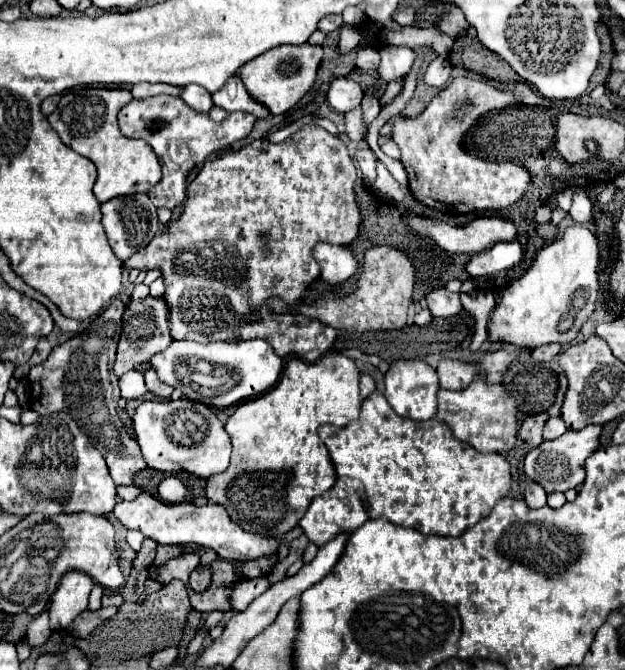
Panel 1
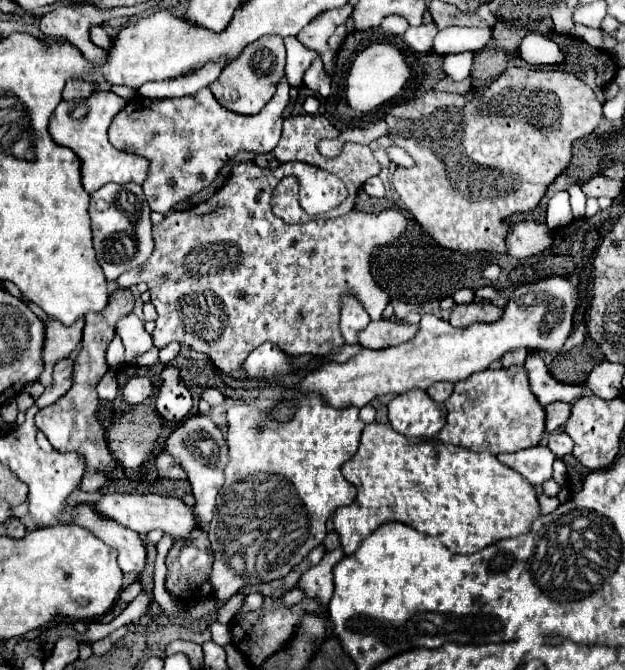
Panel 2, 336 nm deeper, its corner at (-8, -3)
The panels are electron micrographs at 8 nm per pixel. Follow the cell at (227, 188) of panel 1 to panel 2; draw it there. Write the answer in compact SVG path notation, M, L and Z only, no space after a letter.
M243 162L233 168L233 174L223 188L207 202L183 212L169 212L161 224L153 226L153 254L141 264L117 278L119 286L133 286L145 282L151 292L151 304L157 310L157 322L153 332L153 344L163 348L169 342L191 346L195 352L203 352L211 362L229 378L245 382L247 372L243 366L251 350L263 342L275 344L289 356L299 354L327 354L333 348L341 348L345 342L339 332L341 294L353 292L363 304L371 320L379 320L389 296L373 282L369 272L369 256L373 248L383 246L399 238L405 232L409 218L401 210L383 210L381 214L363 214L351 210L339 218L317 218L307 224L287 224L279 220L271 210L271 194L281 178L295 176L299 180L301 206L307 212L323 214L339 206L347 198L347 186L337 176L321 168L313 168L301 162L281 164L275 170L265 170L253 162Z

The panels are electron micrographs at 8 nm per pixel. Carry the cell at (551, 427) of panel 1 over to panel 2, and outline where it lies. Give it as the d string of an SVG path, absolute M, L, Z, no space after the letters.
M553 432L553 434L547 438L547 446L549 446L549 450L551 450L557 458L563 458L565 454L571 454L571 450L573 450L573 440L571 440L565 432Z

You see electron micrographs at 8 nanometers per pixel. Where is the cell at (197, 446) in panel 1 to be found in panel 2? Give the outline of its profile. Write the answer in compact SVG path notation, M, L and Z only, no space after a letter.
M191 416L185 424L177 426L167 444L165 450L171 452L179 464L183 464L185 472L189 474L189 482L193 488L193 496L195 496L195 504L191 508L193 518L197 522L199 528L207 526L213 518L213 510L215 510L215 500L217 494L223 486L223 468L225 468L225 460L227 460L227 448L225 448L225 436L223 432L207 418L207 416Z

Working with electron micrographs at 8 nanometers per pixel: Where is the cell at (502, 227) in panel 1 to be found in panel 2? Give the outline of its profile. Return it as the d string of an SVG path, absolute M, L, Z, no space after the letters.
M525 220L511 228L507 236L507 254L515 258L529 258L553 246L553 234L543 222Z

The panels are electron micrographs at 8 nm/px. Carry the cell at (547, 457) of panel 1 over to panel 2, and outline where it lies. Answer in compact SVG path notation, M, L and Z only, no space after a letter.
M539 444L529 450L519 450L513 454L499 454L497 460L509 468L515 468L533 486L541 486L545 480L551 478L555 456L553 452L549 452L547 446Z

